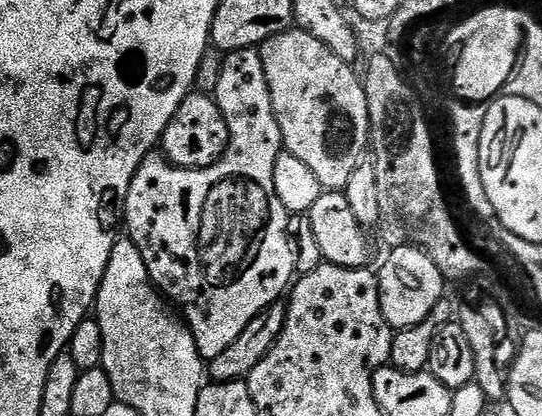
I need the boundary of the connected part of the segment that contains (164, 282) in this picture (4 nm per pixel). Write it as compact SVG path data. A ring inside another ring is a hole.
M246 47L240 51L229 51L224 54L221 81L217 81L217 89L213 98L215 104L222 109L225 125L229 129L229 141L225 153L213 165L194 169L173 167L159 153L147 155L141 161L137 173L129 185L129 193L127 200L123 203L123 214L121 216L125 227L127 223L126 238L131 239L133 245L137 245L137 250L141 253L141 261L145 261L145 269L149 269L149 277L152 283L174 304L183 322L193 333L193 341L197 341L199 356L204 361L210 361L213 357L225 353L225 349L229 349L229 345L233 345L233 341L237 341L237 337L241 337L245 325L249 325L249 321L253 321L253 317L257 317L257 313L264 311L270 303L276 302L282 296L279 294L283 290L284 294L292 286L297 275L293 244L287 235L289 213L285 209L285 205L281 205L281 197L277 197L277 189L273 189L273 165L277 165L277 157L285 148L281 129L277 125L277 117L273 113L273 101L269 93L269 81L265 77L265 65L261 61L256 48Z

